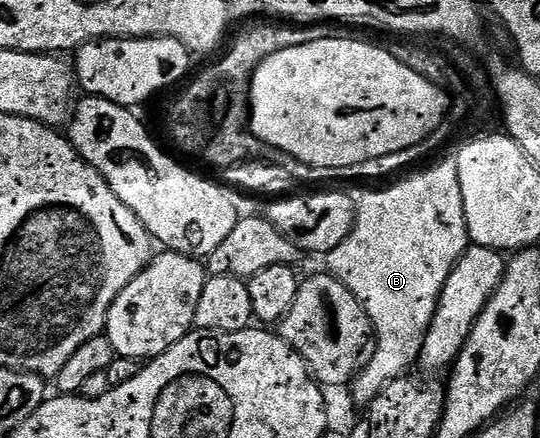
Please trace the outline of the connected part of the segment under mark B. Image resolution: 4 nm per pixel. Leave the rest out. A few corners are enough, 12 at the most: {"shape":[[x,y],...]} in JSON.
{"shape":[[456,160],[357,201],[328,272],[377,338],[367,407],[418,364],[470,244]]}

